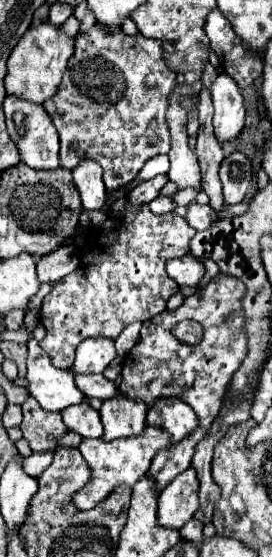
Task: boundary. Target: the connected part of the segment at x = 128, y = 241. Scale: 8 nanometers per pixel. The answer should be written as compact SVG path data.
M126 205L126 215L116 221L116 217L108 217L102 227L90 227L86 235L86 245L80 249L84 257L84 265L74 273L66 275L54 289L44 297L40 317L46 329L46 337L40 341L40 347L52 359L52 365L58 369L70 369L74 361L76 347L88 337L110 337L116 339L124 327L134 321L148 321L156 313L166 309L166 301L170 295L178 293L178 285L166 275L166 261L172 257L182 257L188 253L188 243L194 237L194 229L178 215L152 215L148 205L140 209L132 209Z

